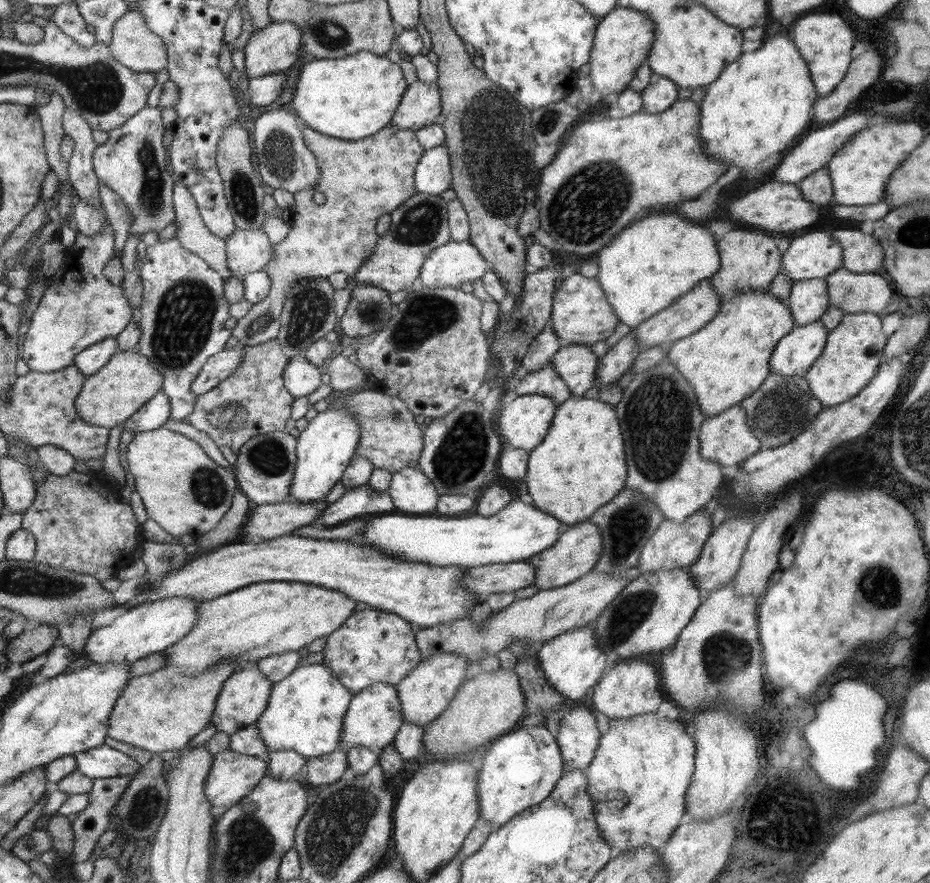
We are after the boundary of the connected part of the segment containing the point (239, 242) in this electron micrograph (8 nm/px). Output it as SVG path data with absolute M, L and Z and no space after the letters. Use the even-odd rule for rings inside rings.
M236 229L225 239L228 269L233 277L265 271L273 256L273 244L264 230Z

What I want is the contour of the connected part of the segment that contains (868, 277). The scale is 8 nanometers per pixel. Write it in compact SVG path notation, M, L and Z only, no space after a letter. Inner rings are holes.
M840 268L825 278L830 305L845 313L880 314L888 308L895 293L886 279L876 273L852 273Z

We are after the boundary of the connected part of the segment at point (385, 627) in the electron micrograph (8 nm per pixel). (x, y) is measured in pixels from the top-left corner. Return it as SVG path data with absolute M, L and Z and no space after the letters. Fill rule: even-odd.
M374 608L356 611L340 629L329 634L322 656L323 665L354 695L374 683L397 686L422 658L416 647L416 629L400 616Z

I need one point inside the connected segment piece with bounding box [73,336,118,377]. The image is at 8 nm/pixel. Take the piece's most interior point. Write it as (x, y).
(90, 360)

